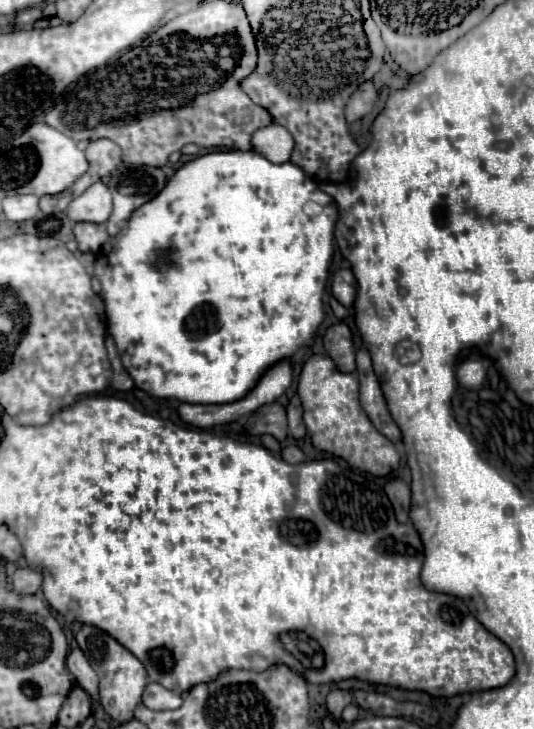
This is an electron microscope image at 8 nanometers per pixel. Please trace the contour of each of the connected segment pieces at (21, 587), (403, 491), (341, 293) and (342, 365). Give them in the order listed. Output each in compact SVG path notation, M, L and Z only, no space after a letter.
M18 568L12 576L12 590L18 596L28 596L28 594L36 594L40 590L42 584L42 576L28 570L28 568Z
M394 478L384 486L384 490L394 506L396 520L408 522L410 520L410 516L408 516L410 514L410 486L406 482L402 482L400 478Z
M340 270L340 272L334 274L334 278L332 278L332 294L346 308L352 306L354 296L356 296L356 280L354 280L350 270Z
M340 322L340 324L334 324L326 330L324 348L340 372L354 372L356 370L352 332L346 324Z

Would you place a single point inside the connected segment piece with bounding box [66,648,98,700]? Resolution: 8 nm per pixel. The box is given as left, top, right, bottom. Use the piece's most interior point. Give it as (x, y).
(85, 678)

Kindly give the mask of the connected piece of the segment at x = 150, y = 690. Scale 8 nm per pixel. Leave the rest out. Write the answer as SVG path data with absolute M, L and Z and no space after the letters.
M148 682L142 694L142 704L150 710L174 710L182 704L182 696L172 690L166 690L158 682Z

